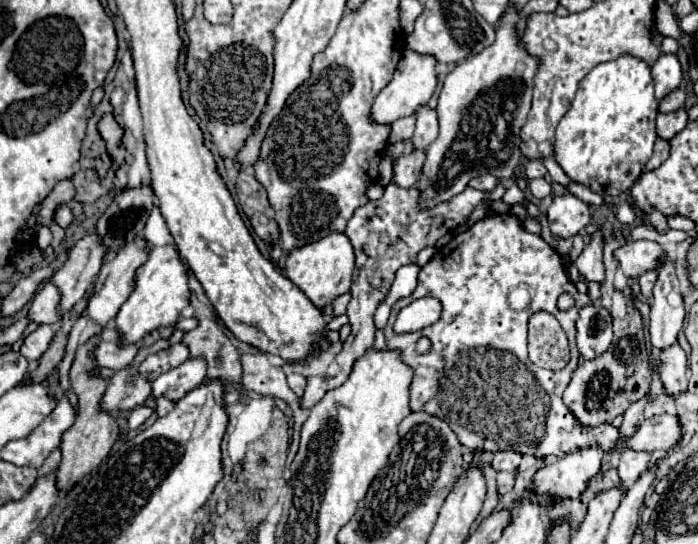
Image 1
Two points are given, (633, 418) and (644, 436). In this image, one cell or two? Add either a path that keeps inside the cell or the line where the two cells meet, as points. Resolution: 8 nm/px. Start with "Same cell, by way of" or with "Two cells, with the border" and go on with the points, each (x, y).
Two cells, with the border (622, 440), (626, 441), (634, 432), (636, 432), (636, 430), (640, 428), (642, 422), (644, 422), (645, 419)

